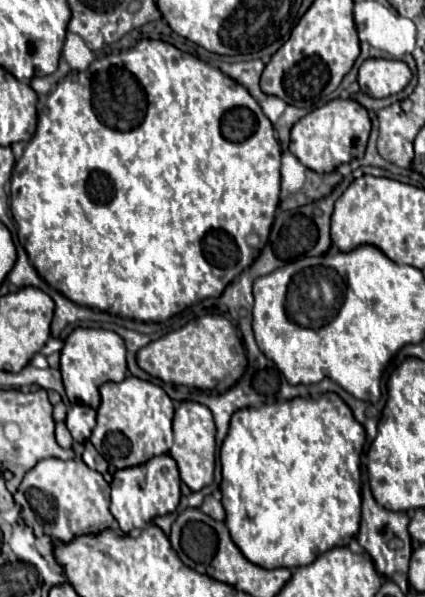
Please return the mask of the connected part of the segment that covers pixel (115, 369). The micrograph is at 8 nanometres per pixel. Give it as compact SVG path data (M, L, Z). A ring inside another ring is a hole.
M77 328L67 336L61 350L61 376L69 402L99 408L99 386L105 382L121 382L125 374L125 342L113 330Z

